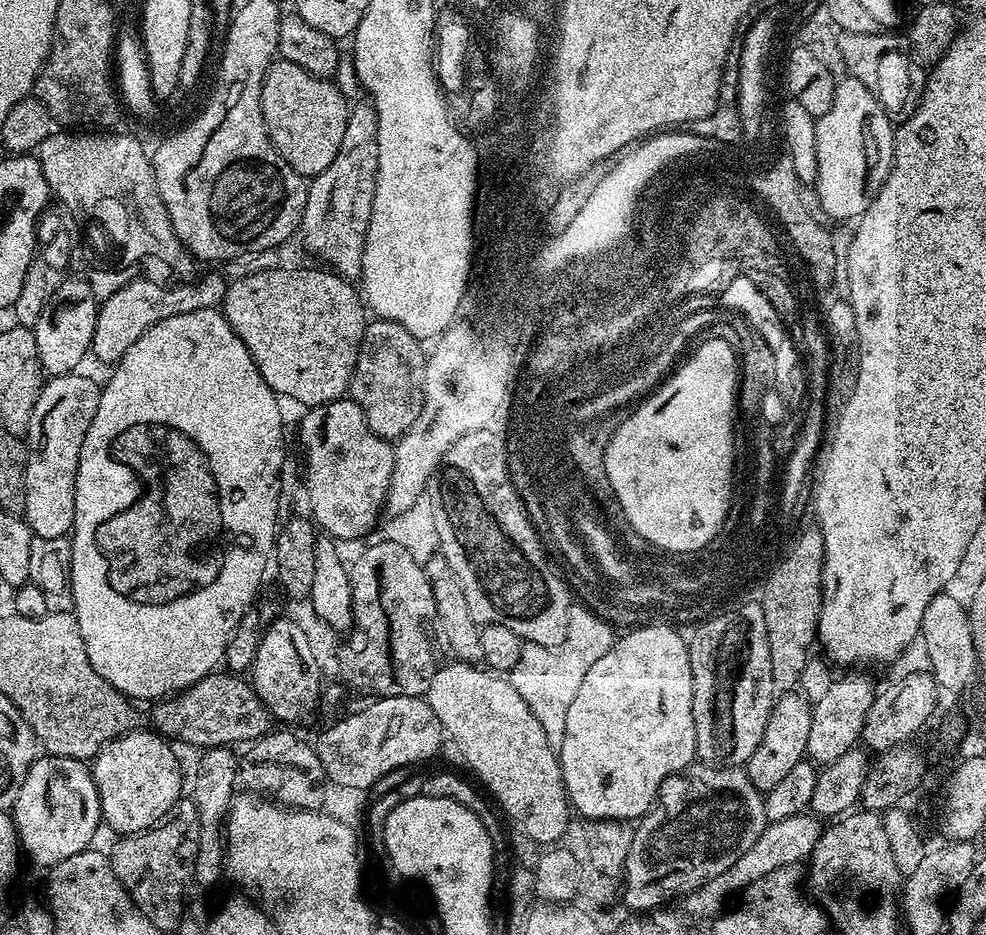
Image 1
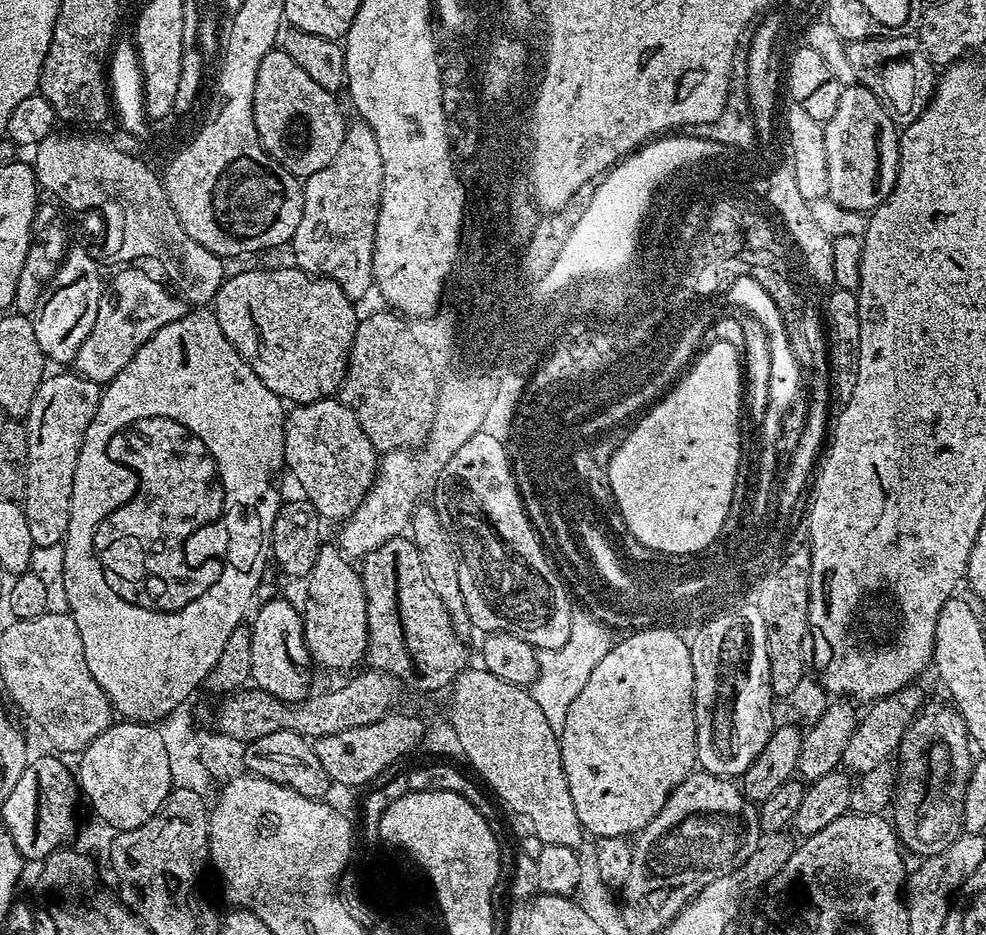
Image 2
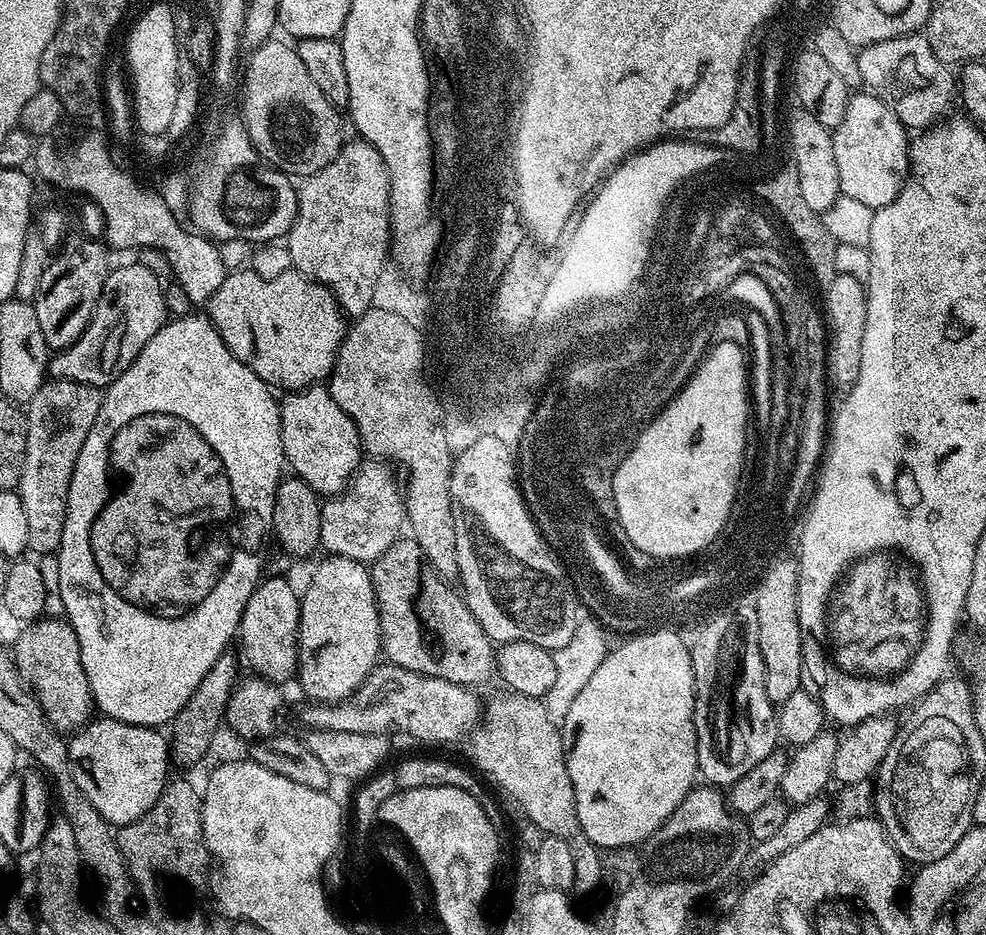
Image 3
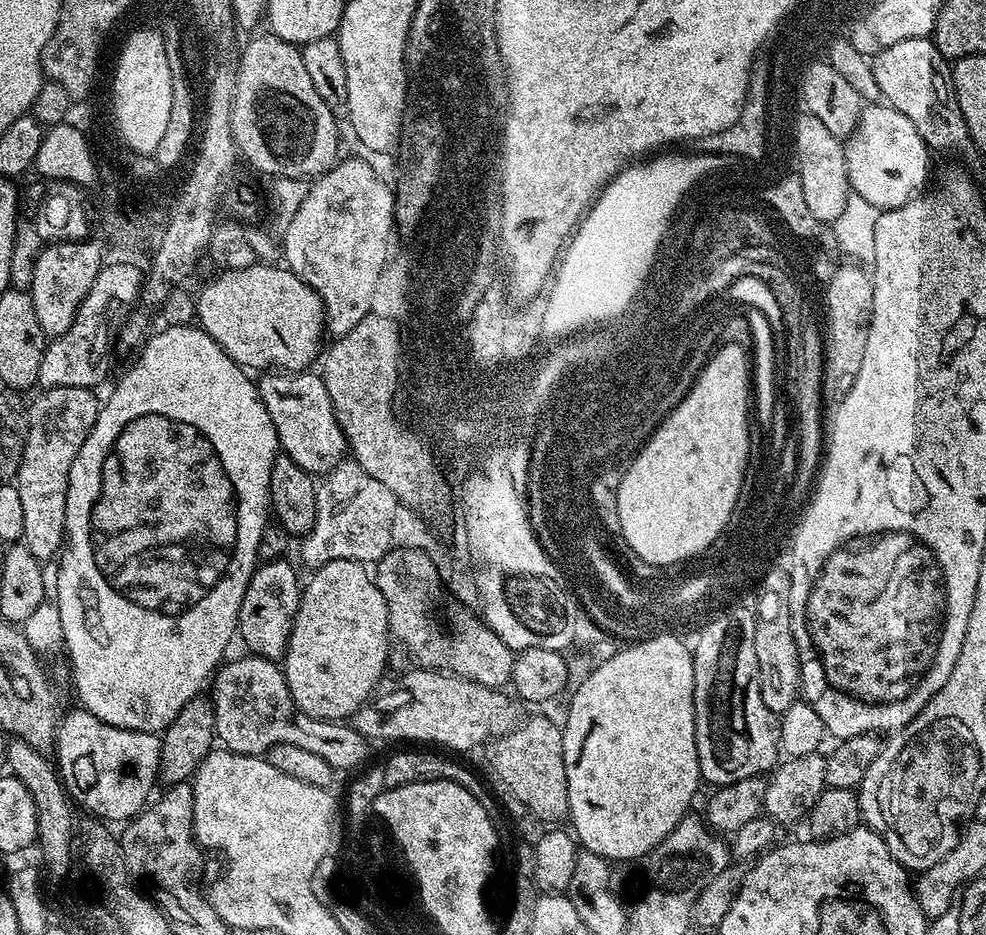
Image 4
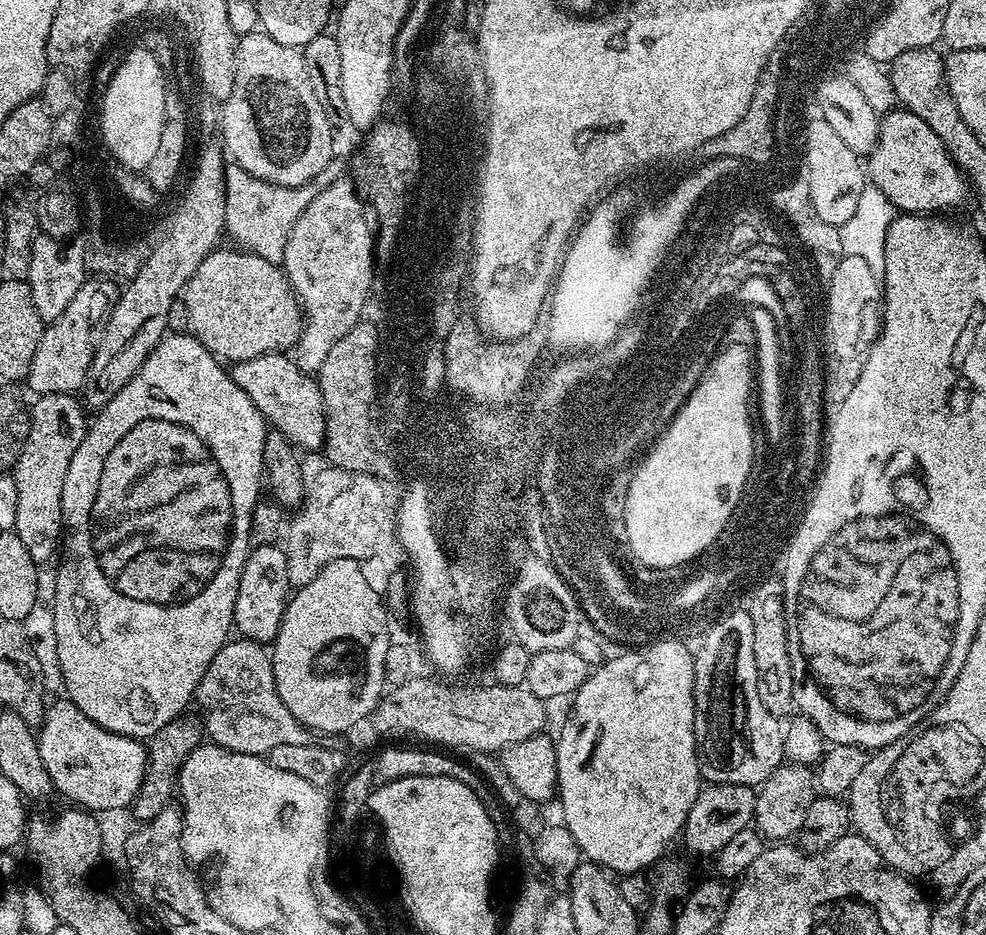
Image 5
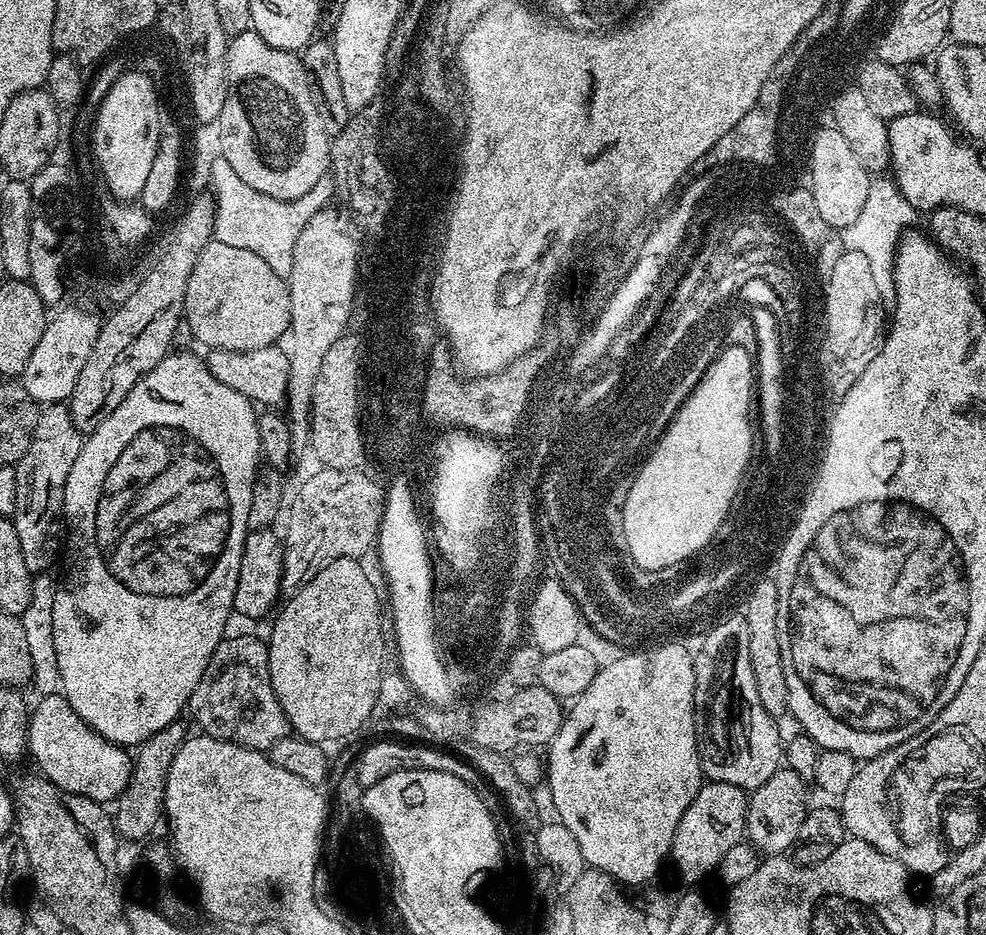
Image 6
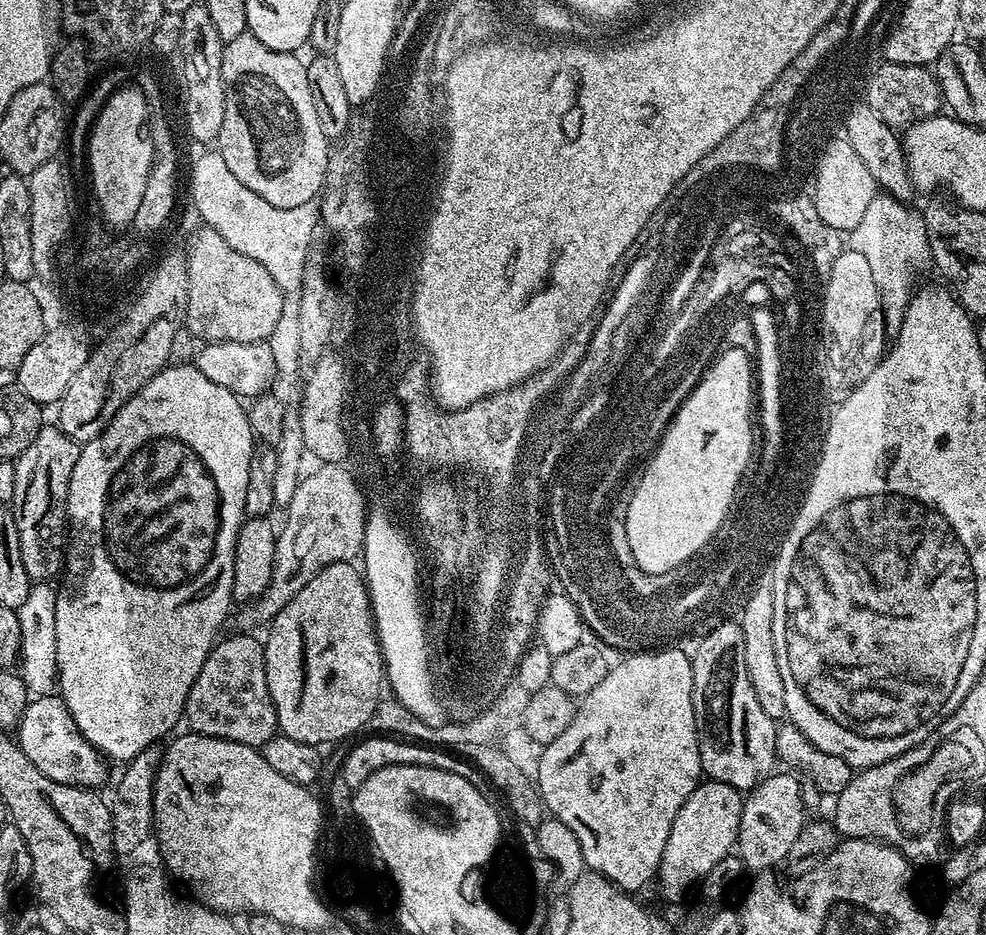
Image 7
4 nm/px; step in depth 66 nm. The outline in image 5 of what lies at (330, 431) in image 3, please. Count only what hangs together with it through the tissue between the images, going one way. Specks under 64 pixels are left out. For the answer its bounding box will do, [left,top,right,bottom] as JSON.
[230,352,326,449]

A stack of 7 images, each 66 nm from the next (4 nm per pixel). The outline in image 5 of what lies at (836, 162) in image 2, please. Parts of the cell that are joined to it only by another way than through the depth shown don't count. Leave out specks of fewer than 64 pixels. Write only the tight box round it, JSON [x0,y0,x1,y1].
[866,110,970,214]

